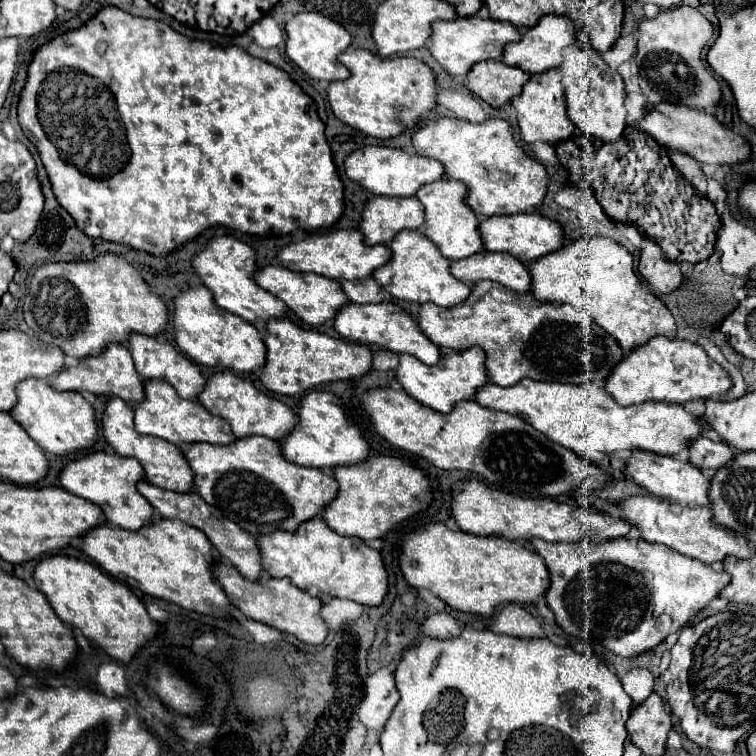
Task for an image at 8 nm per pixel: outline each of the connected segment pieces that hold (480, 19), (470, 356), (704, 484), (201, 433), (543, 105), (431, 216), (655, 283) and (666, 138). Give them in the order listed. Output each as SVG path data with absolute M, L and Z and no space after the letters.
M486 15L456 17L452 21L434 21L432 29L434 29L434 33L428 41L428 49L434 55L434 59L454 77L466 77L470 67L474 67L480 61L502 59L504 47L508 43L522 39L522 33L518 27L510 25L508 21L490 19Z
M470 347L462 353L456 355L446 355L438 365L424 365L412 355L400 355L400 367L396 369L400 385L406 389L410 397L420 401L422 405L440 411L440 413L450 413L458 401L468 401L474 399L476 391L488 383L486 375L486 353L480 347Z
M632 451L632 457L626 463L626 473L648 493L662 497L662 499L672 499L682 505L710 505L708 493L710 493L710 479L706 477L698 467L692 463L672 459L672 457L662 457L656 453L646 453L646 451Z
M146 381L146 399L138 403L134 411L134 423L138 433L162 437L178 447L202 441L212 445L230 445L236 441L236 435L232 433L228 421L222 421L222 417L208 413L200 403L178 397L178 393L166 381Z
M548 69L544 73L532 75L530 81L524 85L522 95L512 101L516 113L518 113L518 125L522 141L532 143L558 143L572 135L574 123L566 115L566 103L564 103L564 87L560 83L560 69Z
M442 179L442 181L436 181L434 185L424 185L416 193L420 203L426 207L426 225L422 227L422 231L436 245L440 245L442 255L450 261L466 259L466 257L478 253L480 249L484 249L484 241L478 231L480 219L474 213L474 209L466 203L466 191L468 191L468 187L462 181Z
M642 235L642 251L640 251L638 271L650 283L650 287L660 293L672 293L684 281L678 263L670 261L662 253L662 249L646 235Z
M660 103L652 109L646 111L644 119L638 123L638 127L654 137L660 145L672 149L672 151L682 151L694 157L700 163L710 163L710 165L732 165L732 163L744 163L752 155L750 143L742 137L726 129L712 113L698 111L698 109L686 109L682 105L672 105L672 103Z

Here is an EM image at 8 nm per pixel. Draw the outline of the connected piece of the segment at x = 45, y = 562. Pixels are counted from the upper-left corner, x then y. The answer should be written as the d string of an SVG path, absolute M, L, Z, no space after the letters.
M64 555L46 557L38 563L34 581L64 623L80 629L84 637L98 643L116 661L130 663L136 651L158 635L160 625L148 615L138 595L88 561Z

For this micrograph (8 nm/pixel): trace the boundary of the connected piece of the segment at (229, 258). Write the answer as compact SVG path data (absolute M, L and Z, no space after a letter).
M222 235L222 237L214 237L204 251L200 251L194 257L194 269L200 275L200 279L204 281L206 287L212 289L216 303L234 313L240 315L242 319L246 319L248 323L268 323L270 319L282 319L290 313L290 309L272 293L264 291L262 287L258 287L258 283L254 281L254 273L256 273L256 253L250 245L238 241L236 237L230 235Z

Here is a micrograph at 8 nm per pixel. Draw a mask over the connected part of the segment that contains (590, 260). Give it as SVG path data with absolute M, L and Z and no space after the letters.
M592 237L566 243L562 249L534 261L530 275L536 299L584 307L602 329L616 337L624 353L644 345L654 335L676 337L672 313L646 285L640 283L632 267L632 253L612 239Z

